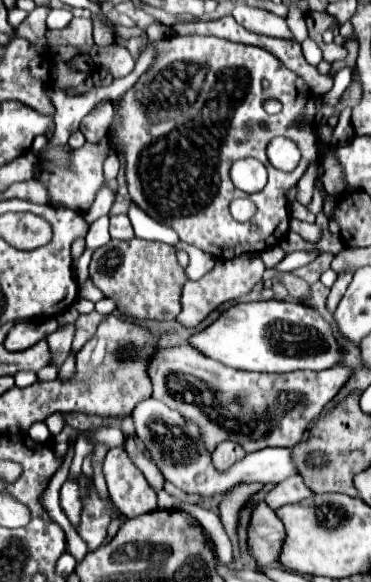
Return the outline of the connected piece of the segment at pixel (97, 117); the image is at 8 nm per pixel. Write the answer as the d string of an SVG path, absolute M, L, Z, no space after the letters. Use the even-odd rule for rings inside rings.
M108 100L98 102L94 106L94 112L90 112L84 118L84 136L86 136L86 140L98 142L106 134L108 126L112 124L112 116L114 116L112 102L108 102Z

